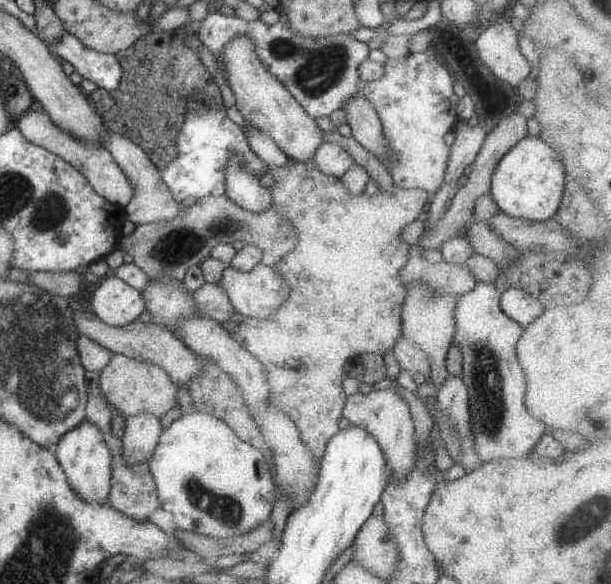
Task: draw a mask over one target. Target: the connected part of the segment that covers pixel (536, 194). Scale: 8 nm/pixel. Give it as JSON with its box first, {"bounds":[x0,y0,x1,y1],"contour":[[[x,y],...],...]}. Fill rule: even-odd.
{"bounds":[490,136,566,222],"contour":[[[525,136],[499,160],[492,175],[490,193],[499,211],[534,222],[551,219],[560,206],[566,185],[566,167],[561,155],[540,137]]]}

